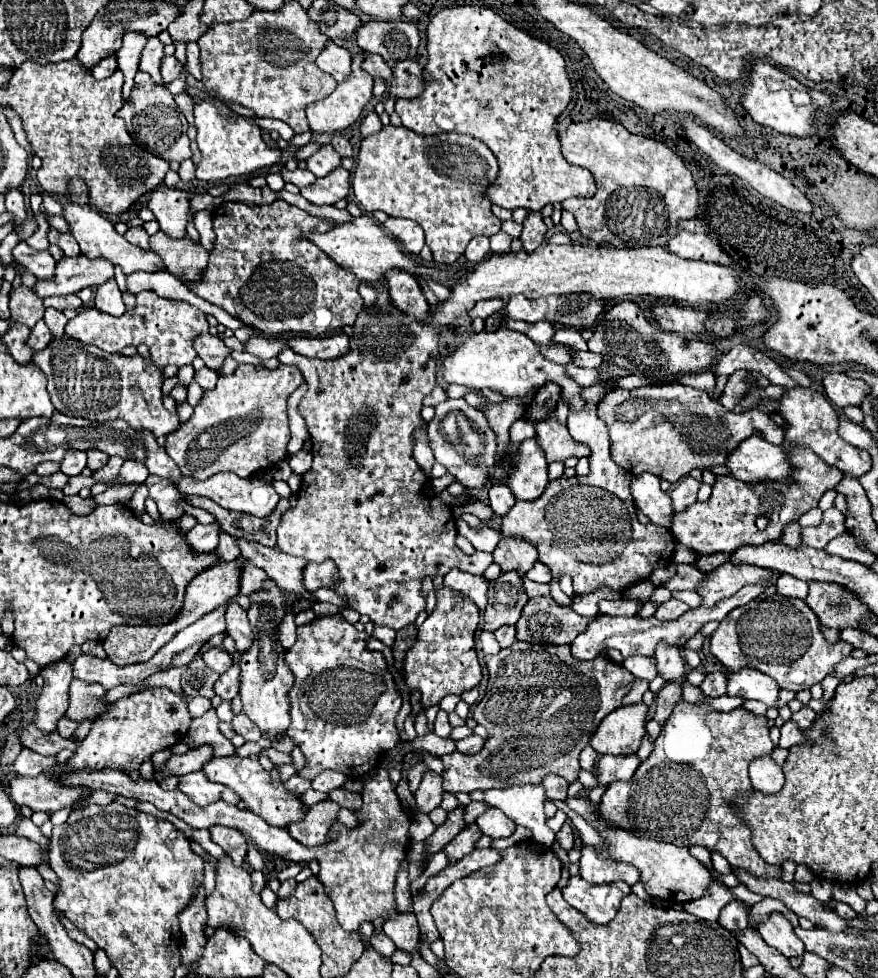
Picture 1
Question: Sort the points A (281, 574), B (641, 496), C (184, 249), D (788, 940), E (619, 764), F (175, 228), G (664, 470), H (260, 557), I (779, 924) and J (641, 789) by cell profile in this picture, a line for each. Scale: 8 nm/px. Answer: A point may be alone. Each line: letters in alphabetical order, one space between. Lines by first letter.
A H
B
C
D I
E
F
G
J

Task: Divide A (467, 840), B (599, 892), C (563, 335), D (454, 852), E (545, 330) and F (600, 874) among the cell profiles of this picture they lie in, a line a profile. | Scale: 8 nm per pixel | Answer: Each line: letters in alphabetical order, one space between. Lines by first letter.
A D
B
C
E
F

